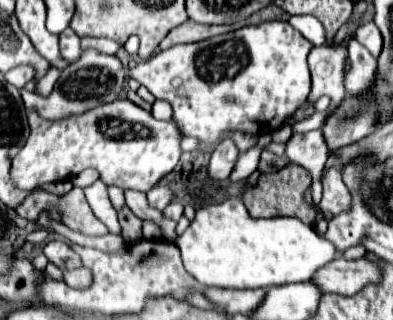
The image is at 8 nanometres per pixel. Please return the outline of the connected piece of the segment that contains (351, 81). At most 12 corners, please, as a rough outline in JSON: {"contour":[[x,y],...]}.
{"contour":[[348,39],[352,69],[344,77],[350,95],[360,95],[376,79],[376,59]]}

